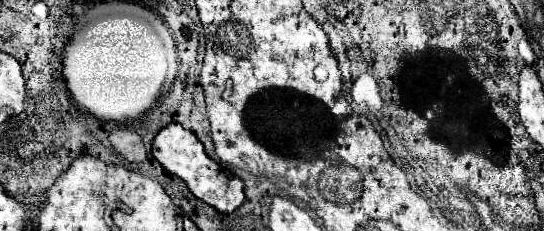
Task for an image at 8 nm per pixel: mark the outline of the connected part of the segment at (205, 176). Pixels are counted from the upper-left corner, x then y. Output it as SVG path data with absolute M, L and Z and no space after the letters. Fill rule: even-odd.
M178 123L166 125L152 141L152 155L166 171L170 171L172 175L178 175L198 199L212 205L220 213L224 213L224 215L232 213L244 203L244 183L242 183L242 179L240 177L228 179L224 169L206 155L200 139L192 131L184 129L182 125L178 125Z

